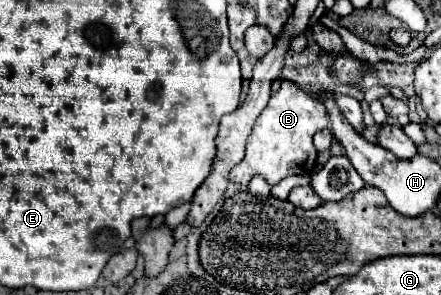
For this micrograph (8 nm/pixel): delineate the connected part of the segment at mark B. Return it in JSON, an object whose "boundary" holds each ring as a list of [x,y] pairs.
{"boundary":[[[274,79],[272,97],[262,115],[256,119],[254,129],[246,143],[244,159],[230,171],[230,183],[236,185],[238,191],[248,189],[252,177],[260,175],[270,187],[288,175],[310,175],[316,169],[316,147],[312,137],[318,129],[326,129],[330,123],[326,109],[308,93],[304,93],[290,79]]]}

